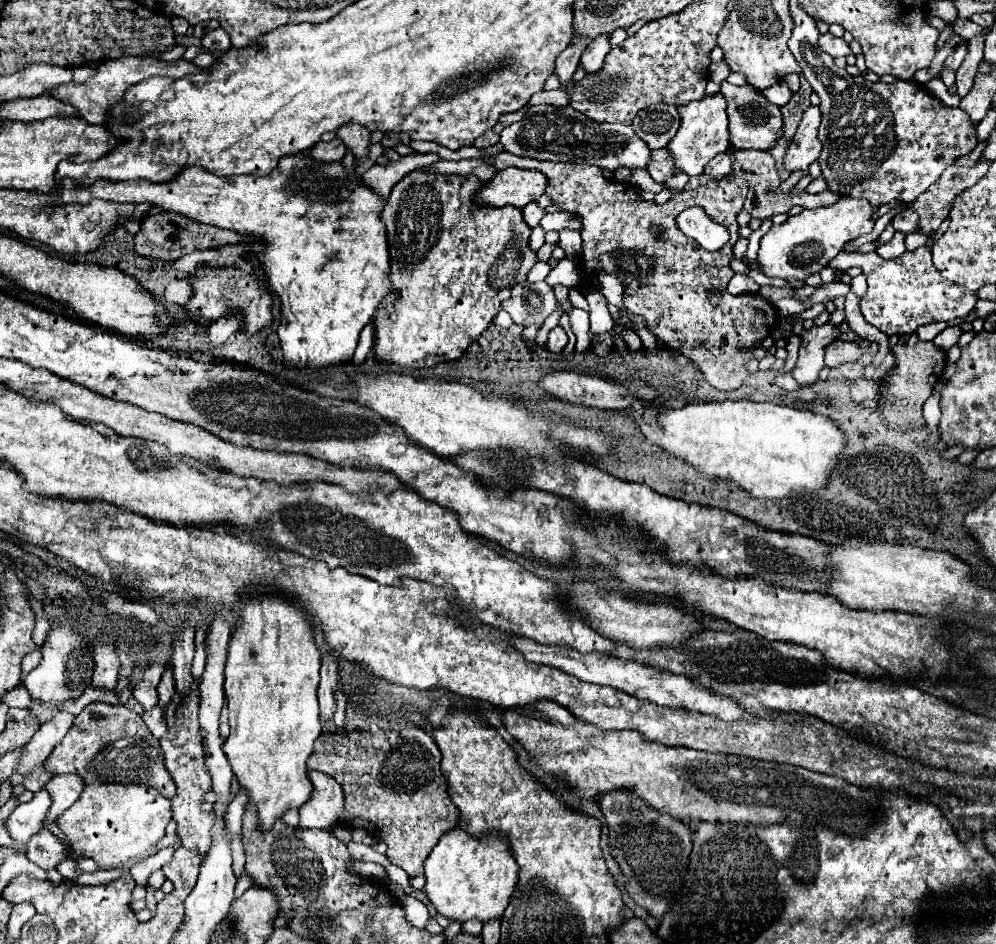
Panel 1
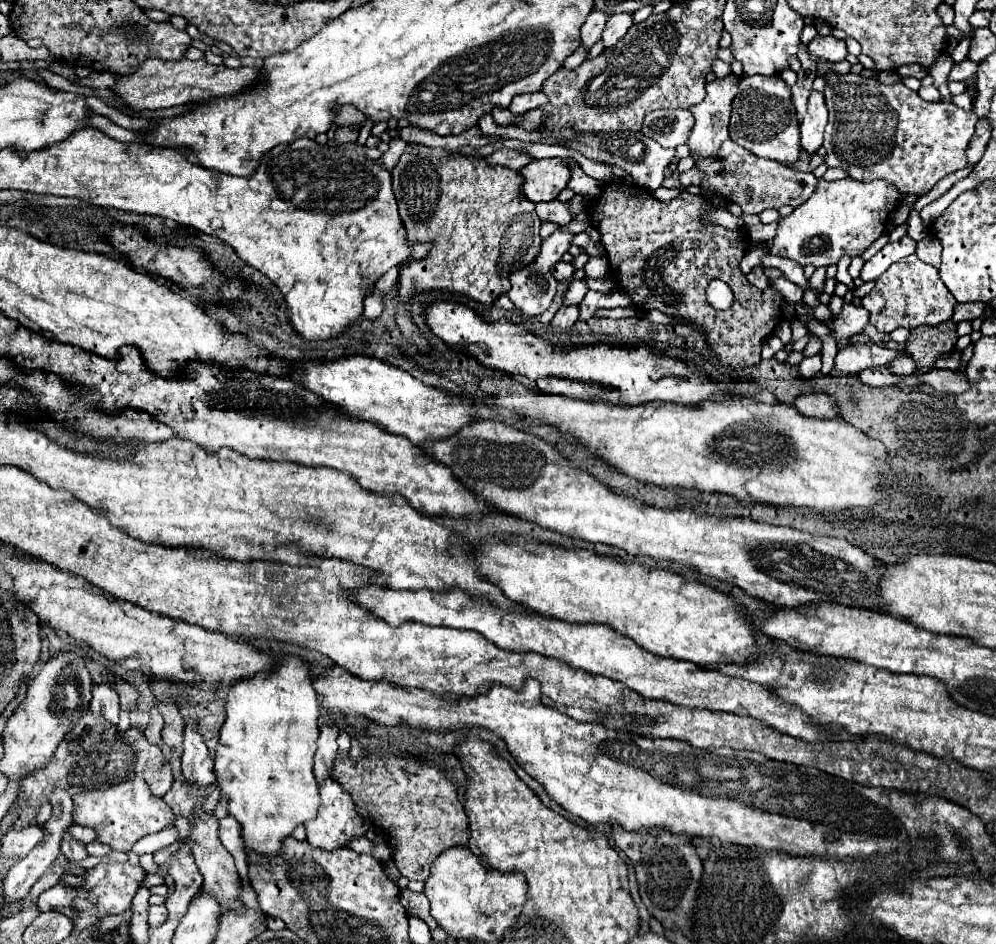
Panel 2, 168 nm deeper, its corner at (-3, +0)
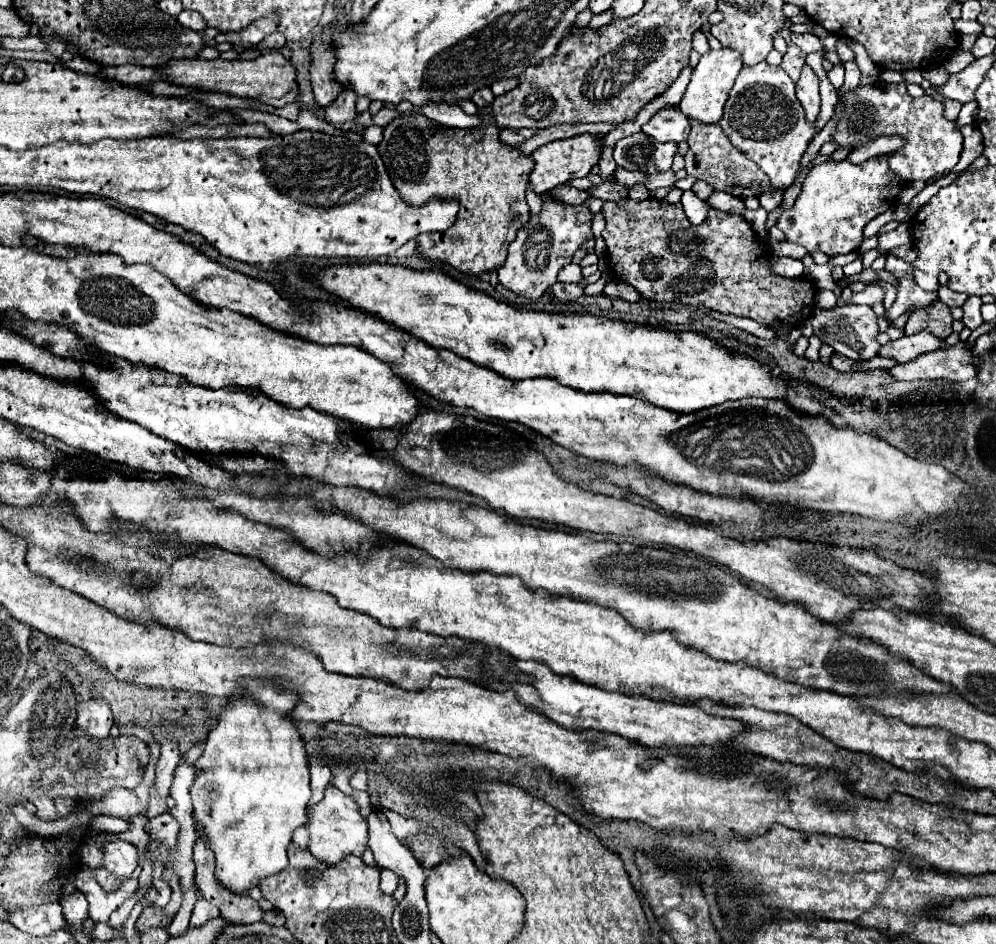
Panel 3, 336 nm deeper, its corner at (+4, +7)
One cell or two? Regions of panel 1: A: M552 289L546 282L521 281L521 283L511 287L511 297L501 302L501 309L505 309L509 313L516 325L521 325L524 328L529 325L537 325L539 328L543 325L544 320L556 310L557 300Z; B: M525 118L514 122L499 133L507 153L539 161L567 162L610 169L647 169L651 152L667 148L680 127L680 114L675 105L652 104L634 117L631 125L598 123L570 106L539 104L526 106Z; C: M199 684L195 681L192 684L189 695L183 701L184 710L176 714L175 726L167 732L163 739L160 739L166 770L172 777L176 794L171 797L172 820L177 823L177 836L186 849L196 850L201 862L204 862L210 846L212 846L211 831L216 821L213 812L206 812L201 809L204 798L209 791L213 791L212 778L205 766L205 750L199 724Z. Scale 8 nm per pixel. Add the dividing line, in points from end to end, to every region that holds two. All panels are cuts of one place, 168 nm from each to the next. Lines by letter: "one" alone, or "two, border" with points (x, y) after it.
A: one
B: two, border (631, 125), (635, 134), (643, 140), (651, 151)
C: one

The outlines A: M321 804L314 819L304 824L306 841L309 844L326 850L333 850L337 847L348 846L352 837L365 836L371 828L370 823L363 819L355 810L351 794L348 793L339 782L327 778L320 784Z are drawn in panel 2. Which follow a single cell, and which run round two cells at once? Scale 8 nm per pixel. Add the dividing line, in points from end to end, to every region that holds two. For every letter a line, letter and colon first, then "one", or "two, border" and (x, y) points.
A: one

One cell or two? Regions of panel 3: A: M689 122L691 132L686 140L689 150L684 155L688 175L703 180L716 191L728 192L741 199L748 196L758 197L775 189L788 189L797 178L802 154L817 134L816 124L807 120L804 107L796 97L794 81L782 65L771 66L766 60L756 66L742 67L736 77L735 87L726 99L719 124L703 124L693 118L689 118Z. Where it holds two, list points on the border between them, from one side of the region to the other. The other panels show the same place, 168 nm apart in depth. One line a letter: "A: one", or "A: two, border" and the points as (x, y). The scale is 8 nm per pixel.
A: two, border (719, 124), (727, 139), (760, 169), (768, 182), (775, 188)

